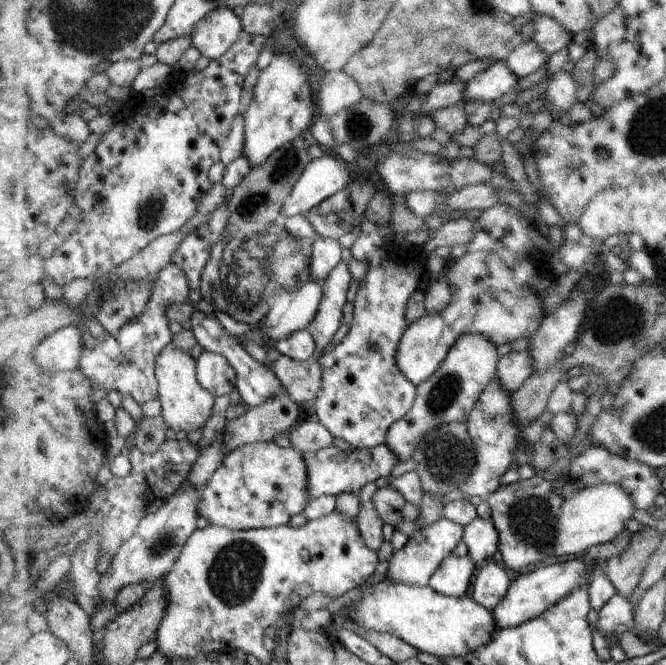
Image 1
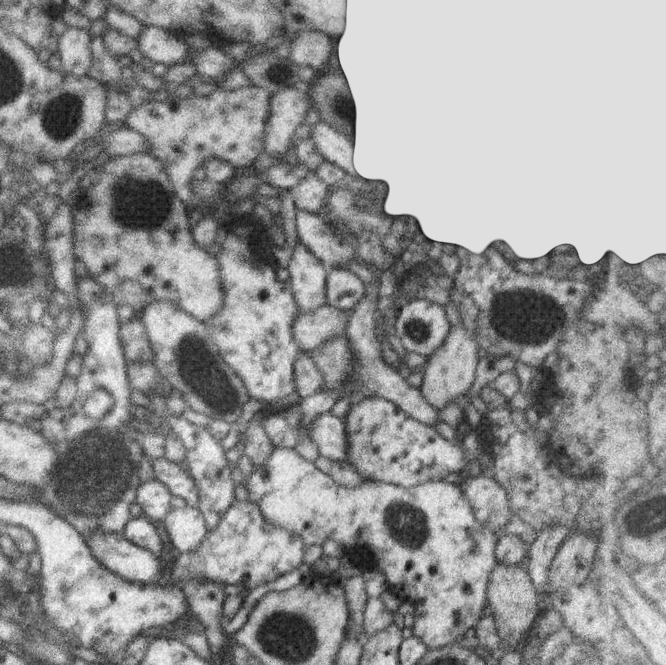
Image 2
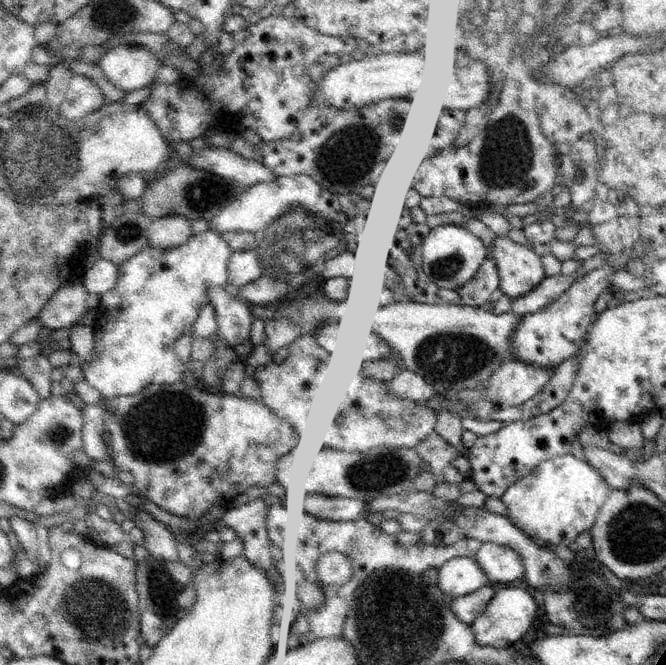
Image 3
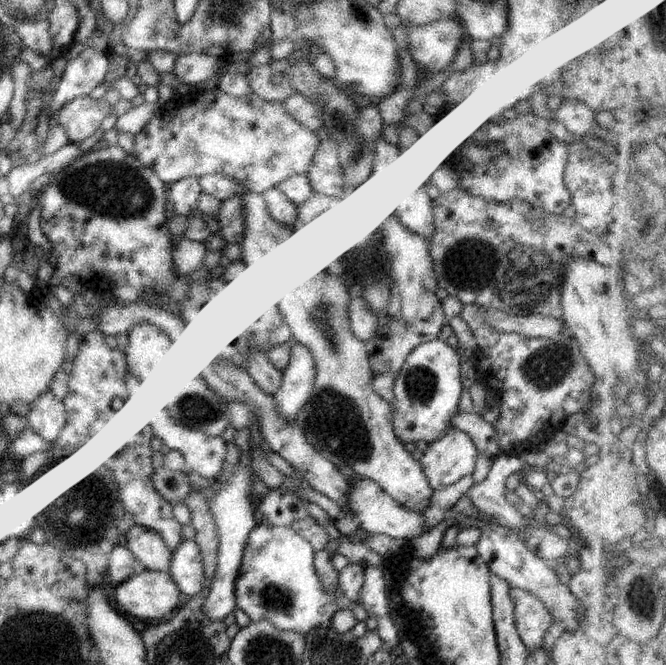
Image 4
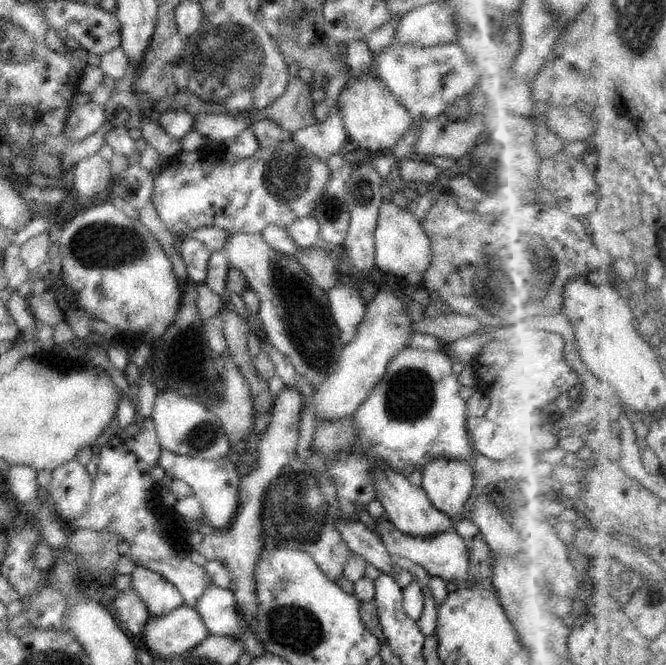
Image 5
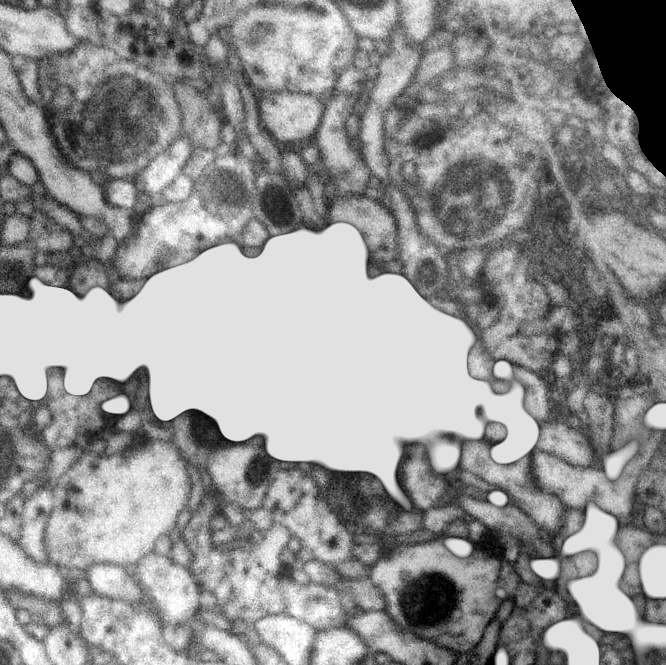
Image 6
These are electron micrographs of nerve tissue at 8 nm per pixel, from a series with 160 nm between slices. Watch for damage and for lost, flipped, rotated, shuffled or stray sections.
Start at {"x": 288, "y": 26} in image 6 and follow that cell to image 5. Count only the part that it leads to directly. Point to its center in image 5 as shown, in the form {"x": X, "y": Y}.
{"x": 427, "y": 80}

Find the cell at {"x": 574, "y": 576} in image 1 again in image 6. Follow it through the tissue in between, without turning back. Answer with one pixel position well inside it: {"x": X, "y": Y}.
{"x": 337, "y": 650}

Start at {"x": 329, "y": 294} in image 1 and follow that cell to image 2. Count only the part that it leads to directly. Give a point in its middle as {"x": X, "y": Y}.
{"x": 307, "y": 274}

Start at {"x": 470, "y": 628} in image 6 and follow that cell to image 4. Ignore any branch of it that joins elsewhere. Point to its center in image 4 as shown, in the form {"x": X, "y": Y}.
{"x": 277, "y": 582}

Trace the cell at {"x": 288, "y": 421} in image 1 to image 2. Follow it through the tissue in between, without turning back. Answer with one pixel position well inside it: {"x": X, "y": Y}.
{"x": 371, "y": 375}

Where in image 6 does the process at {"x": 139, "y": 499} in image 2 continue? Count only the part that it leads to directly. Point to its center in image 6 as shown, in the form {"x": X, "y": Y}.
{"x": 294, "y": 639}

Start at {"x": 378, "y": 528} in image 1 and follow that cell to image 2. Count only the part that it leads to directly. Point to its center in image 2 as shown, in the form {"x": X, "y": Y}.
{"x": 258, "y": 449}

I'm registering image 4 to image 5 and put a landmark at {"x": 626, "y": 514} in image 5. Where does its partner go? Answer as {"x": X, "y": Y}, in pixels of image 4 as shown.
{"x": 623, "y": 525}

